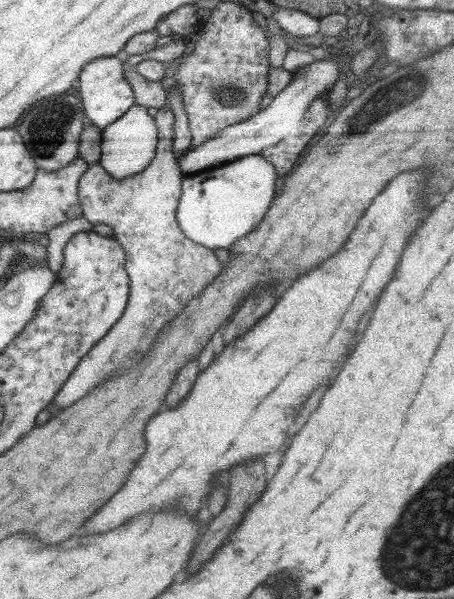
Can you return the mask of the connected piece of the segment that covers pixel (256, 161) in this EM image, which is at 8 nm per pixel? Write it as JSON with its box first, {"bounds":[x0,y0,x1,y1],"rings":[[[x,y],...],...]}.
{"bounds":[176,154,277,249],"rings":[[[261,154],[247,155],[222,164],[220,167],[211,167],[183,177],[182,194],[178,203],[176,218],[179,228],[187,238],[210,249],[229,249],[235,241],[253,232],[253,229],[265,217],[271,201],[276,196],[277,172],[262,157]]]}

